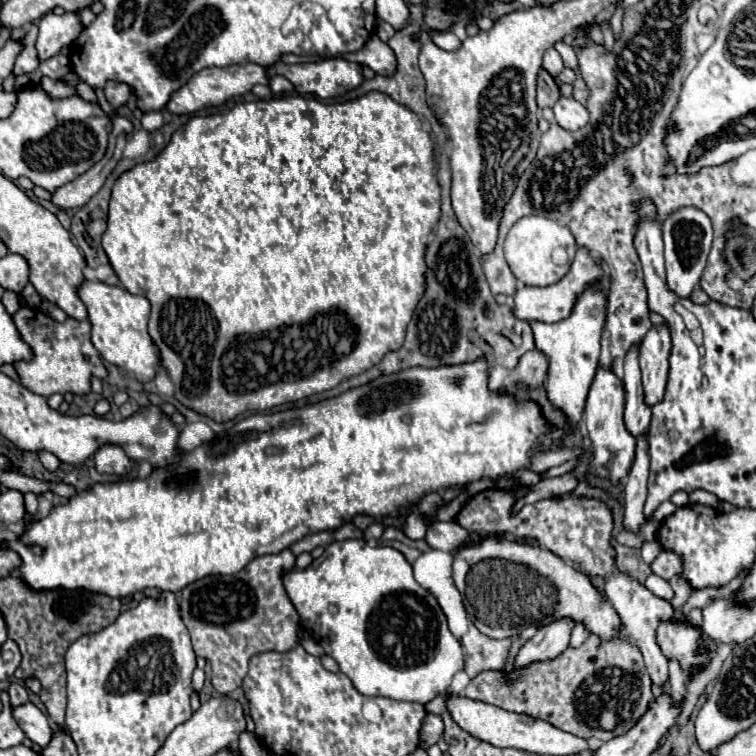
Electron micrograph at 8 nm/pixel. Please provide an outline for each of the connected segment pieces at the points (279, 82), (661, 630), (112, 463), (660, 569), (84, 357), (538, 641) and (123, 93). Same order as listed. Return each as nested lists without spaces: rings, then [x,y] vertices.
[[[277,75],[270,80],[269,88],[274,94],[289,94],[294,91],[294,86],[291,82],[281,75]]]
[[[663,622],[657,628],[659,646],[663,654],[669,658],[677,658],[685,674],[691,674],[695,668],[703,668],[709,664],[709,658],[715,654],[715,642],[705,636],[705,648],[699,650],[699,640],[703,632],[699,628],[689,626],[687,622]]]
[[[103,444],[95,456],[95,466],[97,466],[97,472],[105,472],[105,474],[119,474],[119,476],[125,476],[131,472],[131,460],[129,456],[125,454],[125,450],[117,444]]]
[[[663,550],[663,552],[653,560],[653,564],[651,564],[651,572],[657,574],[657,576],[661,576],[661,578],[665,578],[665,580],[669,580],[669,578],[673,578],[675,574],[679,574],[681,568],[683,568],[683,566],[681,566],[679,556],[675,556],[673,552],[667,552],[667,550]]]
[[[21,306],[19,312],[13,316],[13,322],[15,322],[23,342],[29,344],[29,348],[33,350],[31,360],[19,360],[13,364],[13,368],[19,374],[19,382],[27,390],[31,390],[43,398],[47,398],[55,392],[87,394],[87,392],[91,392],[91,384],[89,384],[91,376],[97,376],[97,378],[107,376],[101,356],[99,356],[99,352],[95,352],[95,346],[91,344],[91,324],[87,320],[79,322],[75,318],[67,318],[61,324],[61,322],[53,320],[51,316],[43,314],[41,310]]]
[[[559,618],[537,630],[537,634],[519,650],[515,666],[525,666],[533,660],[547,660],[559,656],[567,646],[575,628],[573,618]]]
[[[115,82],[105,84],[105,98],[107,98],[107,102],[111,104],[113,110],[125,106],[129,96],[131,96],[131,92],[129,92],[127,84],[115,84]]]

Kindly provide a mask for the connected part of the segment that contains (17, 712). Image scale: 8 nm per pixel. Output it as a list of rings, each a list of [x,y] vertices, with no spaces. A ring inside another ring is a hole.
[[[27,702],[27,704],[19,706],[19,708],[13,708],[13,718],[17,720],[21,730],[25,732],[25,736],[33,744],[45,748],[51,742],[53,728],[51,728],[47,716],[39,708],[35,708],[31,702]]]

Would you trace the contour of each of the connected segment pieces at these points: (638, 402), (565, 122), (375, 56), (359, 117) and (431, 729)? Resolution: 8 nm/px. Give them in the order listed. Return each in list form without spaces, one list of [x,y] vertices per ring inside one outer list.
[[[633,348],[625,358],[625,376],[623,376],[623,388],[625,388],[625,428],[631,436],[647,436],[649,424],[651,424],[651,408],[643,404],[643,388],[641,388],[641,370],[637,364],[637,348]]]
[[[561,96],[557,100],[557,104],[553,106],[553,112],[555,112],[555,122],[565,128],[565,130],[579,130],[587,124],[589,120],[589,114],[585,110],[583,104],[579,104],[575,98],[567,98],[567,96]]]
[[[371,36],[367,40],[367,44],[359,52],[346,53],[340,57],[350,62],[359,62],[363,66],[369,66],[377,74],[391,74],[391,72],[395,72],[395,54],[377,36]]]
[[[367,92],[361,98],[349,100],[349,102],[335,102],[335,104],[325,104],[317,98],[301,98],[301,96],[285,96],[279,100],[255,100],[255,102],[239,102],[235,104],[229,112],[225,114],[211,114],[211,116],[193,116],[183,128],[177,128],[175,134],[171,136],[171,142],[165,146],[165,150],[153,160],[153,162],[143,162],[137,164],[133,170],[125,172],[113,186],[113,196],[109,202],[109,218],[107,218],[107,230],[103,234],[103,248],[109,256],[111,266],[115,266],[115,272],[121,280],[121,284],[131,292],[131,294],[141,294],[149,298],[151,302],[151,318],[149,318],[149,336],[153,344],[159,348],[159,360],[161,366],[167,370],[171,382],[175,384],[175,398],[185,406],[195,410],[197,414],[209,416],[215,422],[229,422],[235,416],[251,410],[269,410],[279,404],[287,402],[297,402],[301,398],[321,394],[325,390],[335,388],[339,382],[359,376],[379,364],[387,352],[399,350],[405,340],[407,324],[411,322],[411,316],[419,304],[419,300],[425,294],[427,282],[425,282],[425,248],[429,244],[429,236],[435,230],[437,222],[441,218],[441,184],[437,178],[437,160],[435,160],[435,140],[431,132],[427,132],[415,112],[405,108],[403,104],[391,100],[391,96],[383,96],[383,92]]]
[[[429,714],[429,716],[423,720],[421,732],[419,732],[419,746],[427,750],[429,746],[433,746],[433,744],[439,740],[441,734],[443,734],[443,722],[441,722],[441,718]]]

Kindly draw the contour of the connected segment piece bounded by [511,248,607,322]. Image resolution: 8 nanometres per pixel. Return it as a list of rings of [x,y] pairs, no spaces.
[[[585,248],[579,250],[575,254],[575,260],[571,264],[571,270],[555,284],[551,286],[543,286],[543,288],[535,288],[535,286],[521,286],[515,290],[513,294],[513,316],[517,320],[525,320],[525,322],[559,322],[563,318],[567,318],[573,310],[575,298],[579,296],[579,292],[583,292],[583,288],[587,288],[593,282],[605,282],[605,272],[603,272],[603,264],[599,260],[595,260]]]

